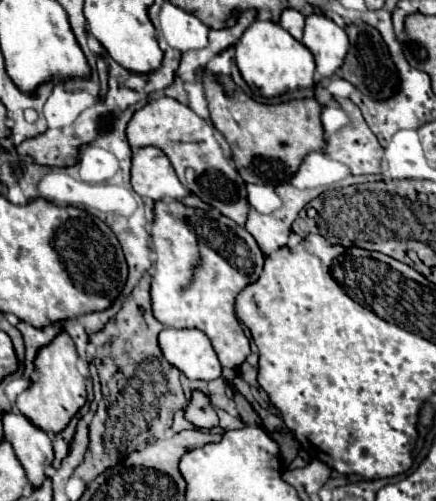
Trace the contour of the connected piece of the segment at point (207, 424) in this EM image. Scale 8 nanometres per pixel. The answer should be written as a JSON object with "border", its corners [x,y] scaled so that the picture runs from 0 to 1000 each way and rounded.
{"border":[[[443,782],[443,798],[424,814],[424,830],[452,854],[489,854],[489,850],[502,850],[498,826],[493,826],[479,794],[470,786],[461,786],[461,782]]]}

